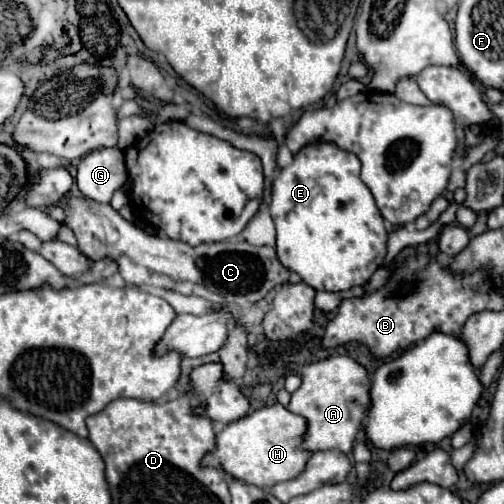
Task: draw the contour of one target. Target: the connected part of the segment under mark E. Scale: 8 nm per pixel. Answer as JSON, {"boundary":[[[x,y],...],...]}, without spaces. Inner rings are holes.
{"boundary":[[[315,141],[297,151],[293,163],[283,167],[273,179],[273,201],[269,209],[277,229],[277,257],[283,267],[297,273],[315,291],[347,291],[355,285],[365,285],[385,259],[385,221],[359,173],[361,163],[355,153],[343,151],[329,141]]]}

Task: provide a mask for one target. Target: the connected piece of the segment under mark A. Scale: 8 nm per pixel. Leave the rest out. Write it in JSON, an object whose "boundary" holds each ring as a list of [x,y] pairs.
{"boundary":[[[331,355],[323,361],[303,367],[301,387],[291,395],[291,403],[287,407],[289,411],[303,415],[309,423],[301,449],[309,451],[339,449],[343,453],[349,453],[363,425],[363,419],[371,407],[369,391],[371,379],[367,375],[367,369],[349,355]]]}

